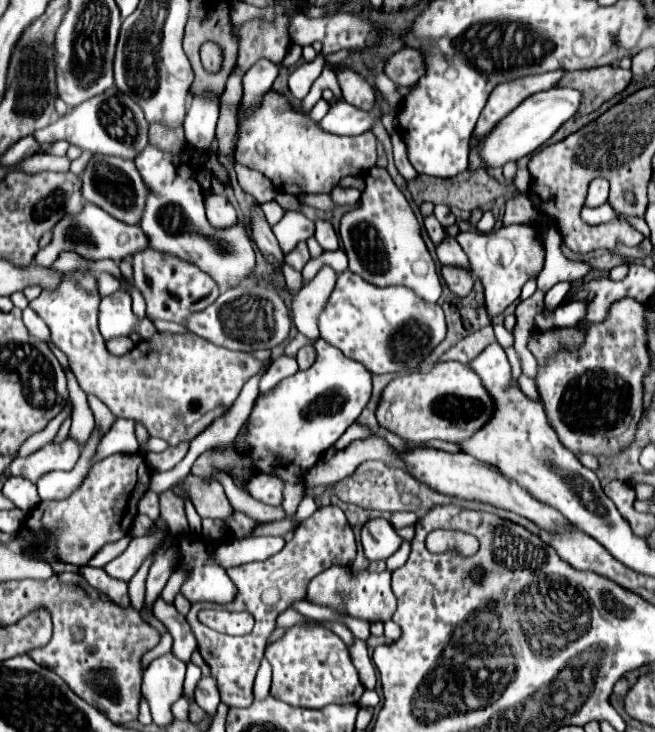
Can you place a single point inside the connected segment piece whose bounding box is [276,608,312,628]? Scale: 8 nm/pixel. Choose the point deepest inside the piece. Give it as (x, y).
(289, 618)

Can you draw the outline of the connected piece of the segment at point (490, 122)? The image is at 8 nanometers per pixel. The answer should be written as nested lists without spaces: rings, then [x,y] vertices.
[[[554,70],[554,72],[544,72],[540,76],[522,76],[518,80],[506,80],[506,84],[500,84],[494,88],[490,94],[478,124],[474,128],[474,138],[480,142],[484,140],[494,126],[498,126],[498,120],[508,116],[520,102],[524,102],[528,96],[550,90],[558,86],[558,82],[564,78],[566,70]]]

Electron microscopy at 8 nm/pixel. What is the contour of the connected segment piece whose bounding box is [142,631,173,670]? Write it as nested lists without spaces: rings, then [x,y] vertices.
[[[167,631],[162,637],[159,644],[144,654],[142,658],[142,665],[144,670],[148,667],[150,662],[153,659],[160,657],[162,654],[166,654],[166,652],[170,652],[172,650],[173,639],[170,633]]]

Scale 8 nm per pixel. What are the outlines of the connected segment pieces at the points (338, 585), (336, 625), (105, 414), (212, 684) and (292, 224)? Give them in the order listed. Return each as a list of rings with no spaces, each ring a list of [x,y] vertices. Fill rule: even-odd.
[[[332,566],[310,580],[306,590],[306,600],[312,604],[328,606],[336,612],[360,618],[366,622],[386,622],[392,618],[396,608],[396,596],[390,588],[390,570],[352,570],[350,566]]]
[[[320,622],[320,624],[324,624],[326,628],[330,628],[334,634],[338,634],[346,644],[354,642],[354,636],[350,634],[350,630],[344,624],[340,624],[340,622]]]
[[[88,396],[88,404],[90,404],[90,410],[94,412],[94,418],[96,418],[96,424],[100,426],[100,430],[102,430],[102,434],[106,434],[108,432],[108,428],[112,426],[112,422],[116,420],[114,416],[112,416],[112,412],[96,398],[96,396]]]
[[[210,674],[208,676],[202,676],[198,680],[196,690],[194,690],[194,700],[196,700],[196,704],[206,714],[216,714],[216,706],[220,704],[220,692],[218,692],[216,680]]]
[[[286,212],[284,218],[272,226],[272,232],[282,248],[282,252],[290,252],[300,240],[308,240],[314,234],[314,222],[304,214]]]

